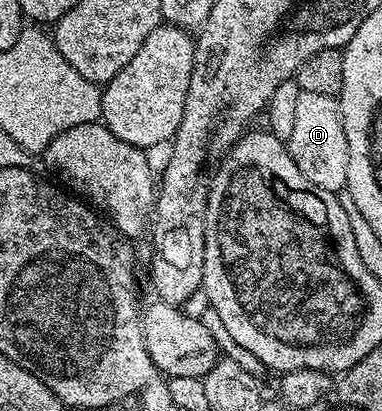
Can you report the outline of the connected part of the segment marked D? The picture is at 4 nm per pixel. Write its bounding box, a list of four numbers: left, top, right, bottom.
[288,90,350,195]

